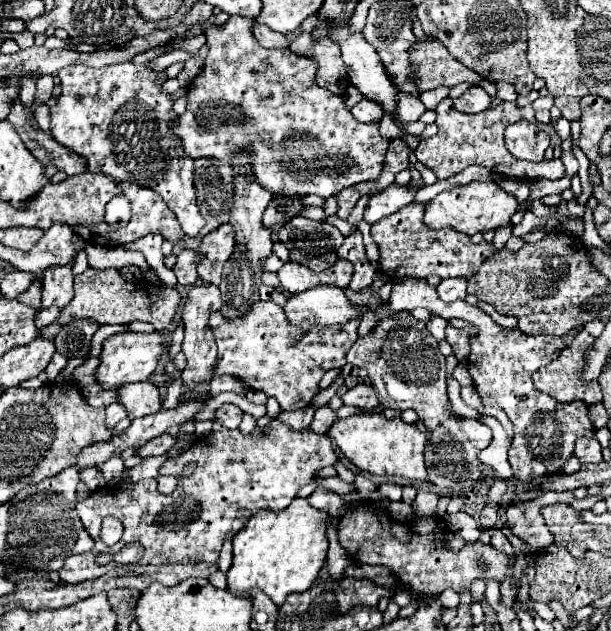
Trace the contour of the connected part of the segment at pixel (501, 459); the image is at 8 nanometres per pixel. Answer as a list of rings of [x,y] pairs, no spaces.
[[[481,415],[481,421],[491,427],[493,431],[493,443],[487,447],[487,451],[481,451],[481,461],[497,471],[501,479],[511,479],[511,473],[507,471],[507,451],[509,451],[509,437],[507,431],[501,427],[501,423],[495,417]]]

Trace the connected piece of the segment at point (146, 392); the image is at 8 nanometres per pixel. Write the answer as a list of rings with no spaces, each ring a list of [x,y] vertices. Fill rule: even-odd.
[[[147,381],[131,383],[117,389],[117,403],[127,409],[129,419],[139,419],[161,409],[161,395],[159,389]]]

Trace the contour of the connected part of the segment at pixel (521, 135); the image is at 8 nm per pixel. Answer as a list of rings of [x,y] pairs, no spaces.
[[[519,121],[507,127],[505,145],[517,159],[541,161],[545,149],[549,147],[549,135],[541,131],[535,123]]]

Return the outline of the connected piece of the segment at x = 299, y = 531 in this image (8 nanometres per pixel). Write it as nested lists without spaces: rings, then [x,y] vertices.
[[[295,499],[283,511],[257,511],[245,531],[233,537],[233,565],[227,573],[229,591],[245,595],[251,589],[261,589],[275,605],[281,605],[293,591],[307,591],[327,559],[329,519],[327,511],[311,507],[307,499]]]

